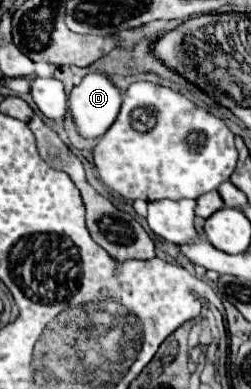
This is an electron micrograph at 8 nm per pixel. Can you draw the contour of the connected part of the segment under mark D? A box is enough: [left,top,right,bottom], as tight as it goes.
[69,71,123,139]

